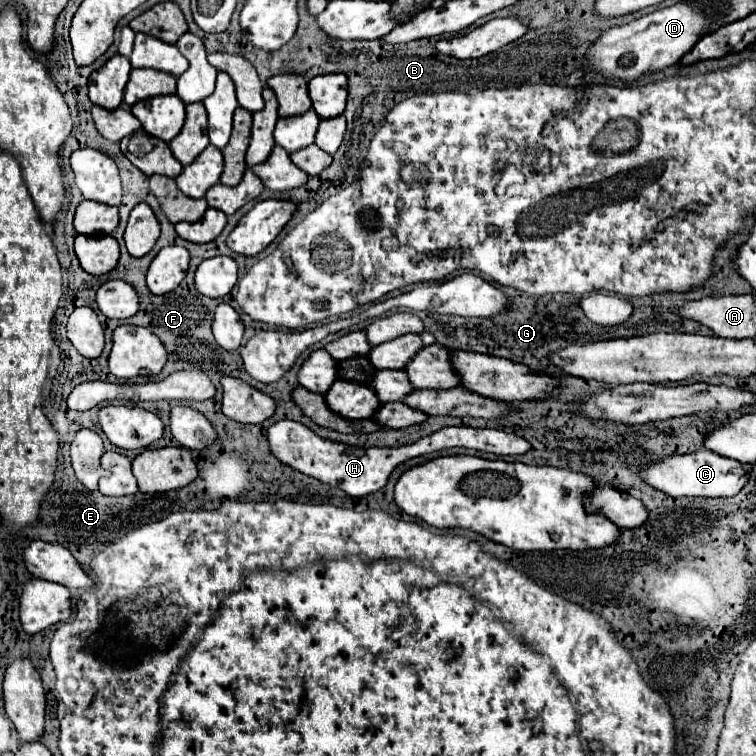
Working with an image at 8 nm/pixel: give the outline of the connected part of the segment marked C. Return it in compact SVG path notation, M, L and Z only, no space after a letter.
M700 450L694 454L684 454L684 456L670 456L664 458L662 462L650 464L642 470L642 478L666 492L668 496L710 496L710 498L726 498L726 496L736 496L748 482L748 474L752 472L752 464L742 464L738 460L720 456L712 450Z

